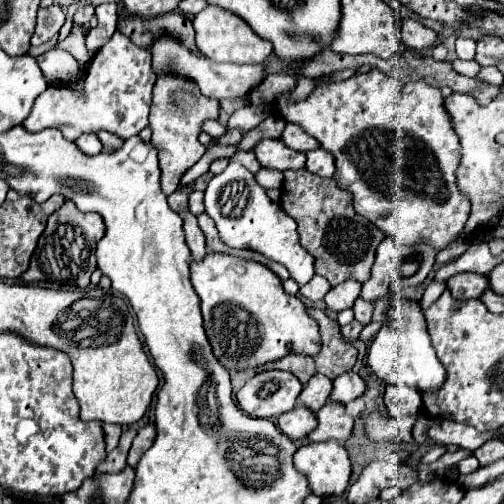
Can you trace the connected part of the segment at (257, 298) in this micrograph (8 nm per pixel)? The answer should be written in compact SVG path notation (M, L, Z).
M208 254L200 262L190 264L190 282L200 296L204 330L212 344L214 356L220 364L232 372L250 372L254 368L284 358L286 354L318 354L320 352L320 334L318 322L306 314L306 306L300 298L288 296L282 290L280 278L260 262L248 262L232 254Z

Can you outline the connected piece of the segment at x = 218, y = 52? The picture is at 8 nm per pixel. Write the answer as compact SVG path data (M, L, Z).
M206 6L202 12L198 12L192 20L194 32L196 32L196 46L198 50L214 60L214 62L234 62L234 64L262 64L272 56L272 44L258 38L252 28L238 16L218 8L218 6Z

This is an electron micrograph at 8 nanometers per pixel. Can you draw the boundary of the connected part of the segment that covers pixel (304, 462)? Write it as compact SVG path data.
M334 440L298 448L294 464L306 474L312 494L320 498L340 496L346 490L352 472L346 448L338 446Z

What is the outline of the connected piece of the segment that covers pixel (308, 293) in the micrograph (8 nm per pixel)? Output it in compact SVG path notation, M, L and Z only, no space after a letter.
M314 276L308 284L304 284L304 286L300 288L300 294L302 294L304 298L308 298L308 300L318 302L318 300L322 300L322 298L326 296L326 292L328 292L330 288L332 288L332 286L330 286L330 282L328 282L324 276Z

